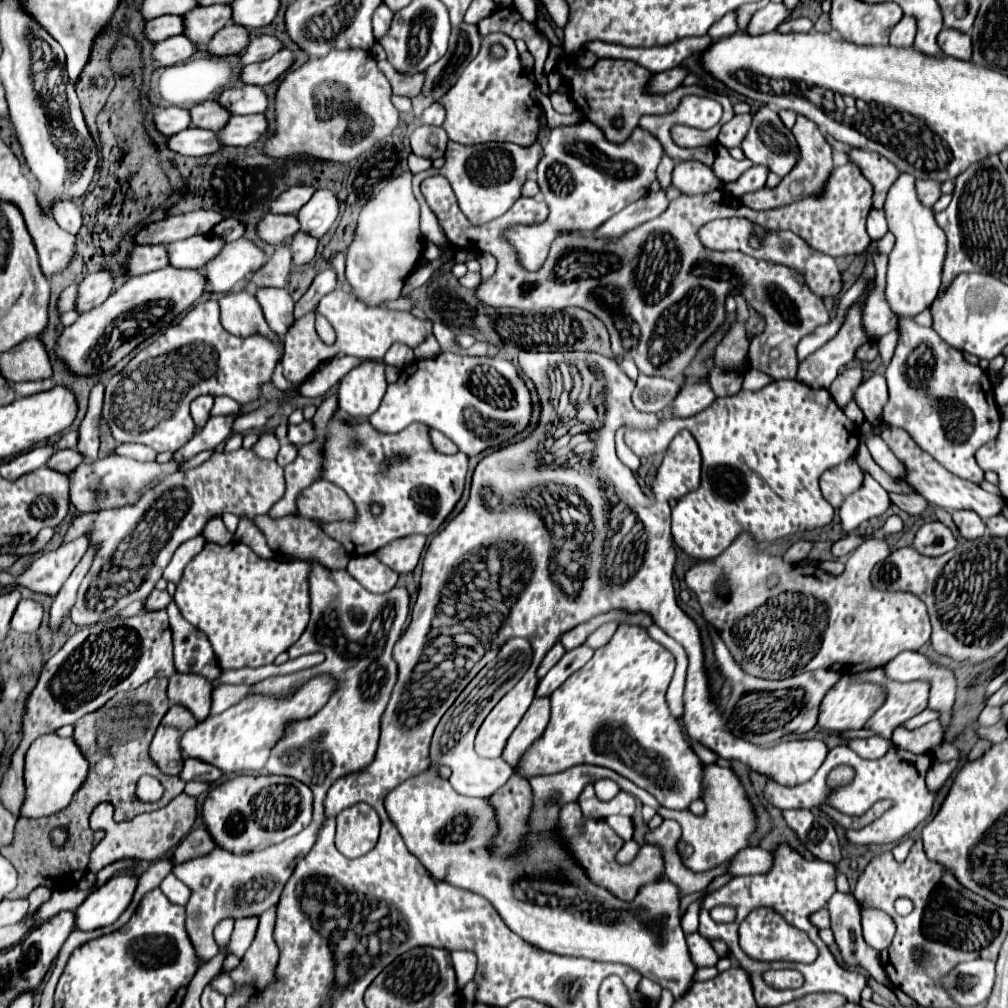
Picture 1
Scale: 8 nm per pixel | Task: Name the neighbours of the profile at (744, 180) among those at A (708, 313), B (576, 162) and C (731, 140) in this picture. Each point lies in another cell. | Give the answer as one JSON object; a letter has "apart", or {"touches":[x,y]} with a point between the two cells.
{"A":{"touches":[730,194]},"B":"apart","C":"apart"}

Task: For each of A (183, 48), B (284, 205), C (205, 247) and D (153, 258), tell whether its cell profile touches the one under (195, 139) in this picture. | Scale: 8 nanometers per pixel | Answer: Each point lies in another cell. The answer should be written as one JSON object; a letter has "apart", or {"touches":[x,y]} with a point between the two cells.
{"A":"apart","B":"apart","C":"apart","D":"apart"}

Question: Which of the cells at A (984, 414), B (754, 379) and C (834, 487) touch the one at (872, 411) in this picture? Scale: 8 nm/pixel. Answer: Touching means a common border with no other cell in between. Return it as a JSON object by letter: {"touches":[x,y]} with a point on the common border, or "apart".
{"A":{"touches":[887,392]},"B":"apart","C":"apart"}

